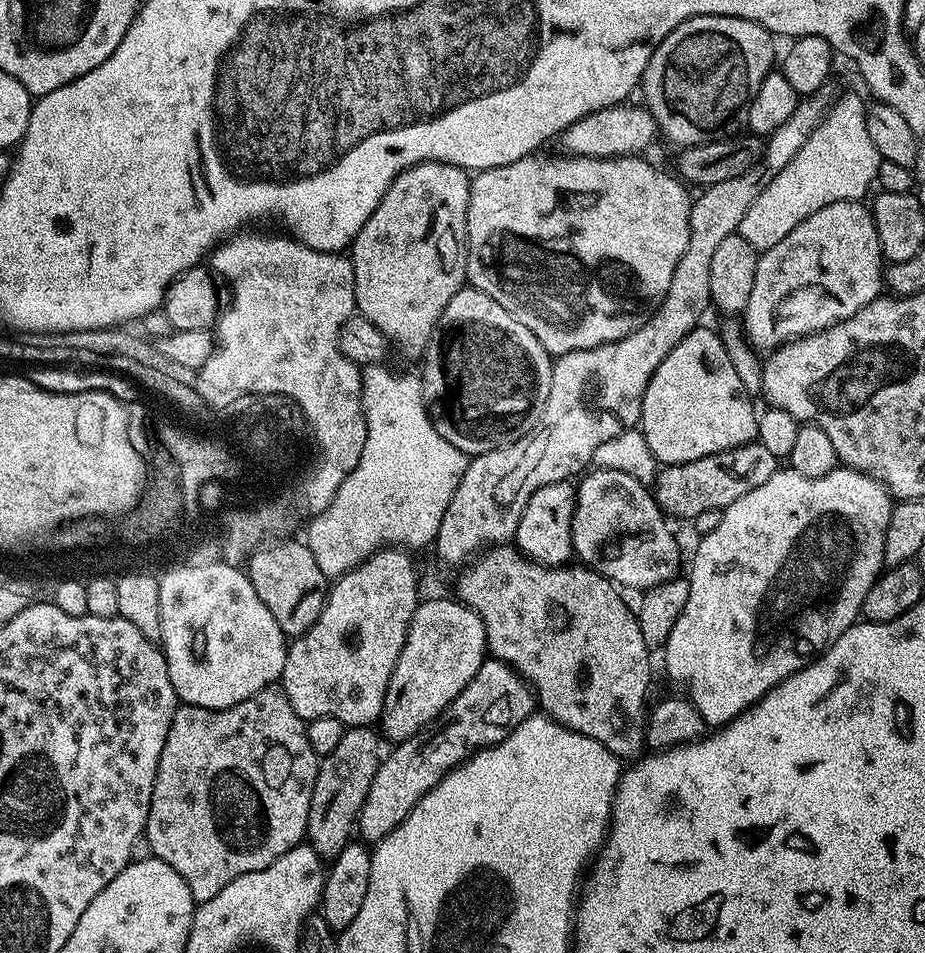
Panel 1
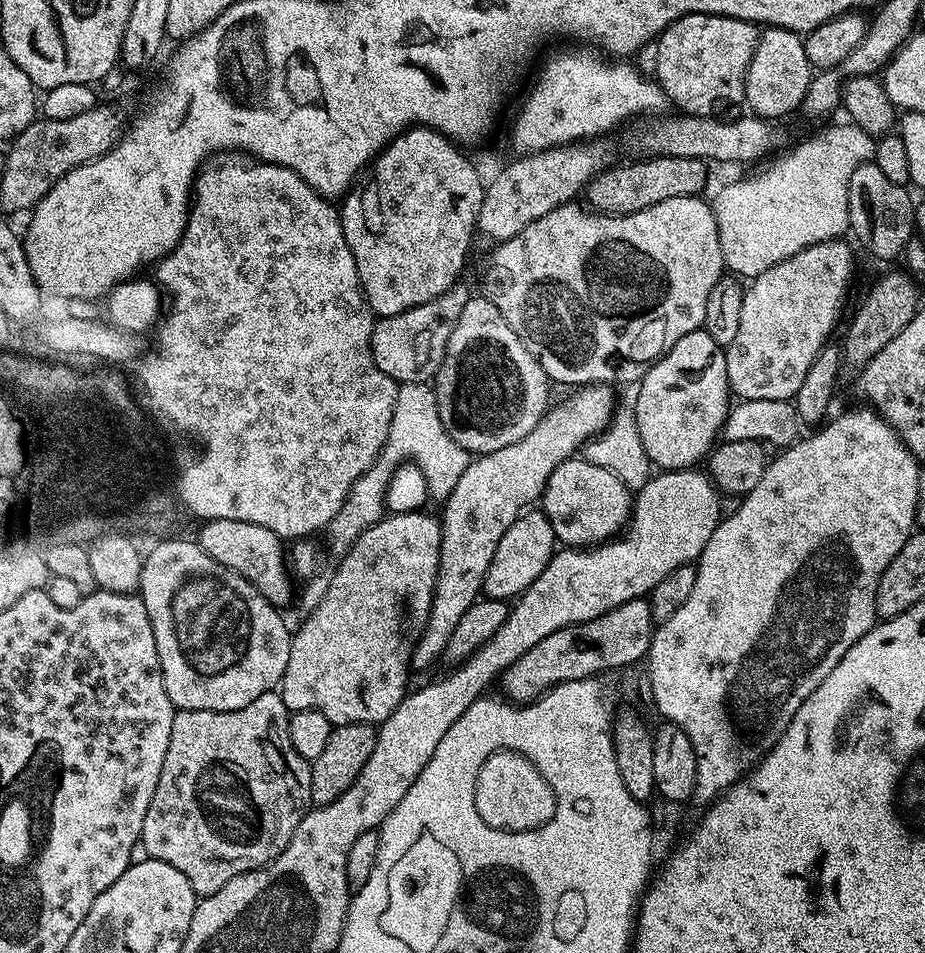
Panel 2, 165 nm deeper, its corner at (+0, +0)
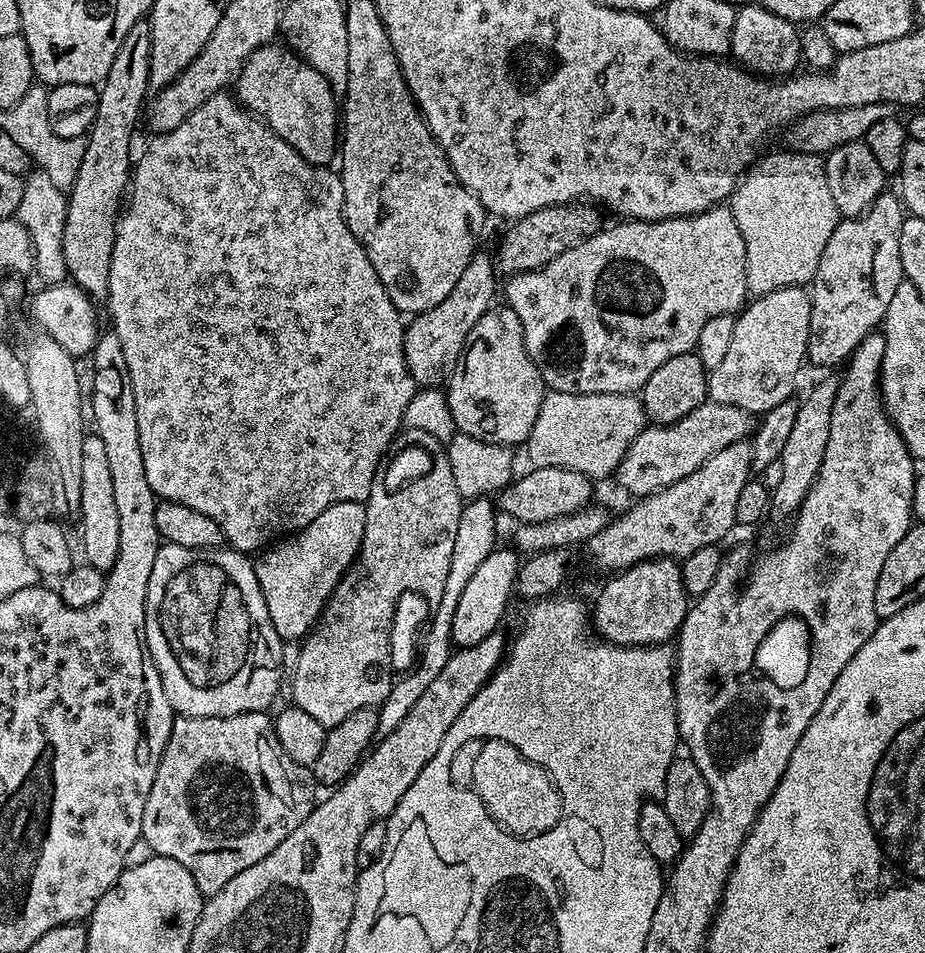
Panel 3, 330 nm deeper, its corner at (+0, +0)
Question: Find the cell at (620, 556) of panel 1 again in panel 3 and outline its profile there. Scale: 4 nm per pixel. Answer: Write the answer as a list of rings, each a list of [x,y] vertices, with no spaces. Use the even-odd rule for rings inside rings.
[[[533,467],[531,471],[525,476],[518,477],[513,484],[512,481],[505,483],[504,487],[499,489],[498,508],[501,513],[504,511],[506,515],[513,516],[520,524],[533,524],[577,512],[579,508],[589,507],[591,500],[588,499],[592,496],[594,484],[581,472],[569,468],[538,467]]]

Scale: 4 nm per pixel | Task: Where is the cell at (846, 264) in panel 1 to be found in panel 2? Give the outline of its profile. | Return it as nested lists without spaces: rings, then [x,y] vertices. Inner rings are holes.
[[[837,238],[834,240],[823,240],[814,246],[806,246],[794,254],[770,266],[762,274],[751,277],[750,283],[744,288],[744,301],[742,302],[742,318],[738,318],[738,335],[734,342],[727,345],[724,357],[726,358],[726,374],[728,375],[728,387],[733,397],[740,400],[757,400],[758,398],[770,398],[771,400],[792,400],[796,395],[798,386],[802,386],[802,378],[806,378],[806,370],[810,370],[810,362],[829,343],[828,335],[836,328],[840,320],[840,311],[844,308],[844,299],[848,296],[848,287],[852,284],[852,252],[848,249],[847,239]]]

